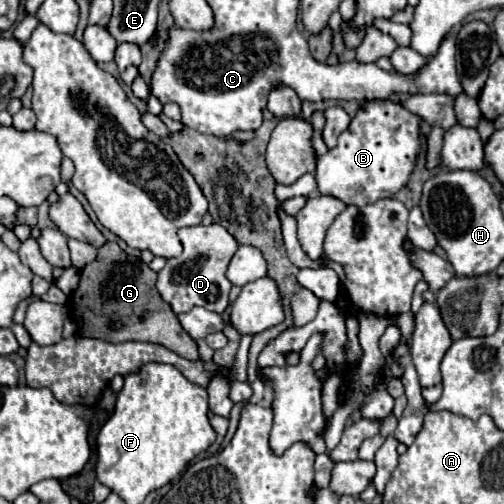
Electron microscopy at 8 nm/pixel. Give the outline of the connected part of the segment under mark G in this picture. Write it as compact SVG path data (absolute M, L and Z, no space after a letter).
M116 243L98 249L98 257L80 273L80 285L68 299L68 311L82 337L96 337L112 343L148 341L164 345L184 359L196 361L196 341L184 333L176 313L164 305L156 291L156 273L138 257L130 257Z

